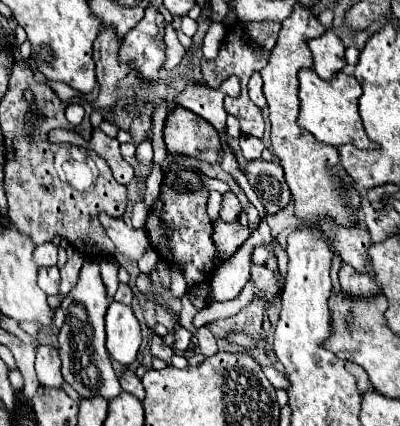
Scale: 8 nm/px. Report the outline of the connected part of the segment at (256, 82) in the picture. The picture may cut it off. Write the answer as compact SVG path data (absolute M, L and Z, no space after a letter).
M253 73L253 75L251 75L251 81L249 81L249 97L251 97L251 101L253 101L257 107L265 109L267 103L265 103L265 97L263 97L261 87L263 87L261 75L259 75L259 73Z

